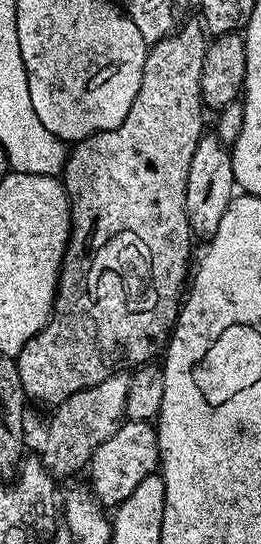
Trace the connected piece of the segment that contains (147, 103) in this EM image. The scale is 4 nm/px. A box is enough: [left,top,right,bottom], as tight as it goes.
[16,21,208,409]

